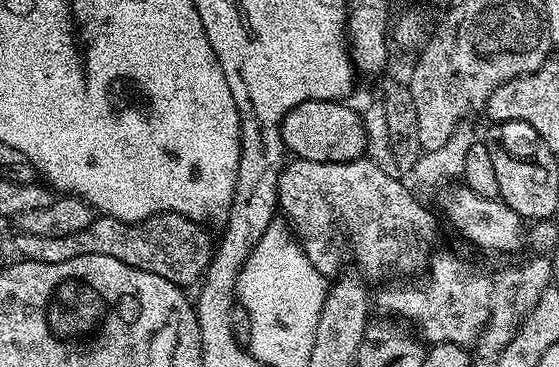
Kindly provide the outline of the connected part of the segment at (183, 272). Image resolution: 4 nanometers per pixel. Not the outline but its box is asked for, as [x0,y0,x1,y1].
[16,212,215,286]

